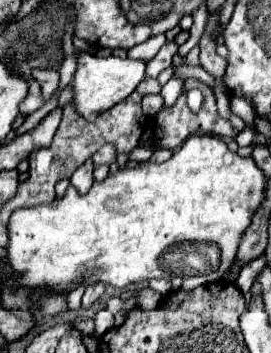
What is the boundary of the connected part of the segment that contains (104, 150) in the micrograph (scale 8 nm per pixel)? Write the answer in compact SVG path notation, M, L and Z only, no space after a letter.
M104 145L95 155L92 157L94 167L99 165L110 165L116 161L117 154L113 145Z

